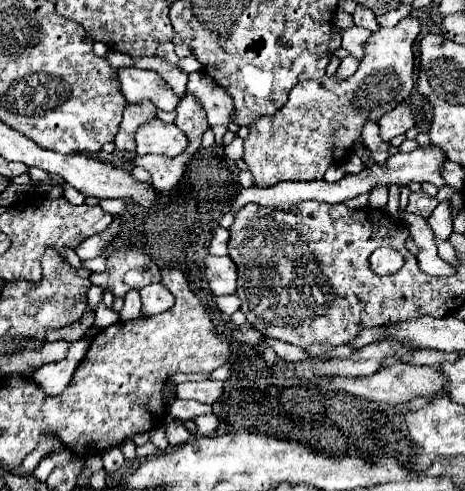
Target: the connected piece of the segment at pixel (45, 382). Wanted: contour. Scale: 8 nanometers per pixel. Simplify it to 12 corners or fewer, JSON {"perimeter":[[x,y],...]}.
{"perimeter":[[85,339],[71,343],[65,359],[35,371],[35,383],[47,395],[69,385],[75,367],[89,349]]}

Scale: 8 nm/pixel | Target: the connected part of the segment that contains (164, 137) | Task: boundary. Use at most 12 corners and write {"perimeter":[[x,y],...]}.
{"perimeter":[[157,117],[135,135],[137,155],[177,157],[187,137]]}

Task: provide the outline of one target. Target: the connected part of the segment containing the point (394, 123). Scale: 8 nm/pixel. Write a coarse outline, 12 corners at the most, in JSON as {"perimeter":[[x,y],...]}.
{"perimeter":[[399,103],[379,121],[381,139],[395,135],[413,127],[411,109]]}

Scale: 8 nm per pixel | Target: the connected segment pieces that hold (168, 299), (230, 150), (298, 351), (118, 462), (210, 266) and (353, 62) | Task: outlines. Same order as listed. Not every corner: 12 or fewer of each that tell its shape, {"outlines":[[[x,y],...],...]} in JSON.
{"outlines":[[[161,283],[143,287],[143,315],[163,313],[175,297]],[[236,135],[225,147],[225,157],[236,161],[242,158],[243,140]],[[266,337],[278,357],[286,362],[312,358],[304,349]],[[121,447],[101,453],[107,473],[115,473],[123,463]],[[205,257],[205,279],[213,295],[237,289],[231,257]],[[345,57],[335,75],[347,79],[357,71],[357,59]]]}

